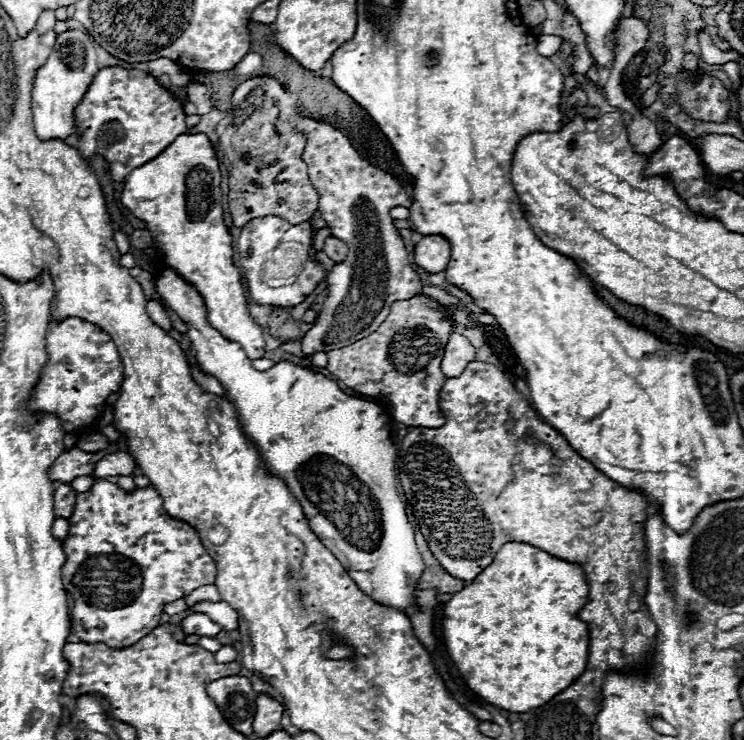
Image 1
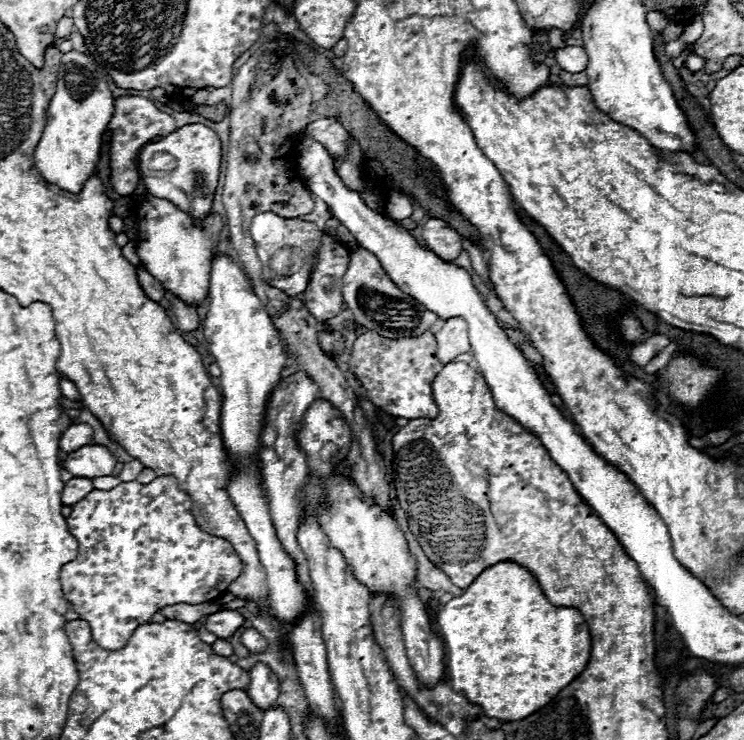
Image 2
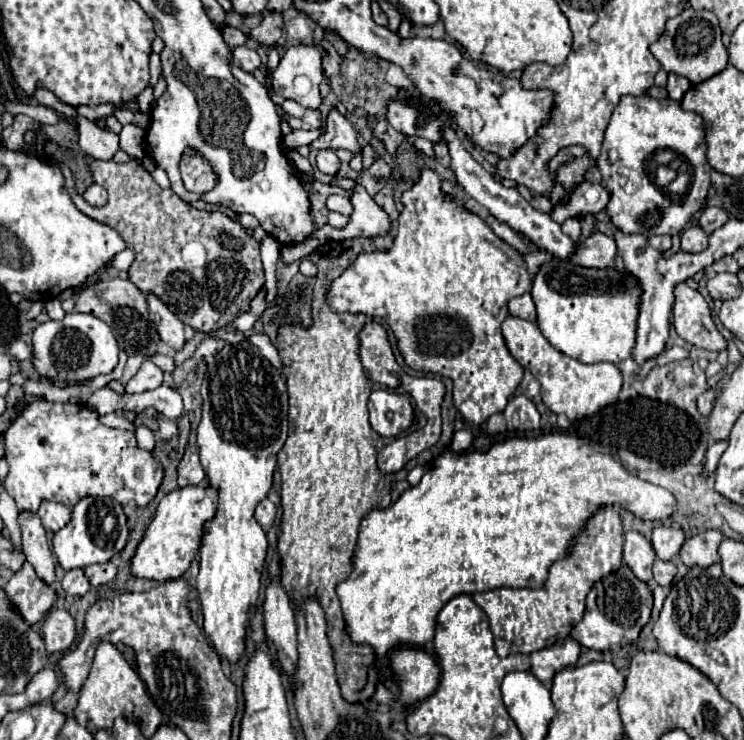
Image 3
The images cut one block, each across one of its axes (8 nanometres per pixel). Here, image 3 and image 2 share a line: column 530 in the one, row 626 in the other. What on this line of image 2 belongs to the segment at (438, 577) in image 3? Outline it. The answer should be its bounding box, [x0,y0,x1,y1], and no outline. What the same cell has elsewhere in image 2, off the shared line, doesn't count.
[436,562,592,722]

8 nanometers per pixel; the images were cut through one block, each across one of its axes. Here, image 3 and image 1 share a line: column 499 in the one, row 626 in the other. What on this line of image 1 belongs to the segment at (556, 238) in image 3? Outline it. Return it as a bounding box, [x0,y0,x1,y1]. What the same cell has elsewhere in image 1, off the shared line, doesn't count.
[180,612,222,638]

